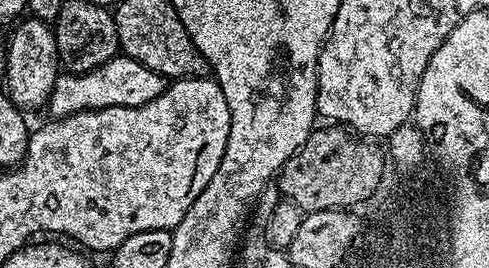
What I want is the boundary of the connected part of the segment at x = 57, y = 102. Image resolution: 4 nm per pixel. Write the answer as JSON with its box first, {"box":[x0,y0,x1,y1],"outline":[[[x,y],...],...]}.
{"box":[47,55,167,118],"outline":[[[124,55],[111,58],[107,63],[95,67],[86,73],[62,72],[57,78],[47,106],[50,118],[69,117],[72,113],[82,113],[88,109],[106,109],[107,107],[139,107],[159,99],[163,95],[167,78],[151,67],[143,67],[135,59]]]}

